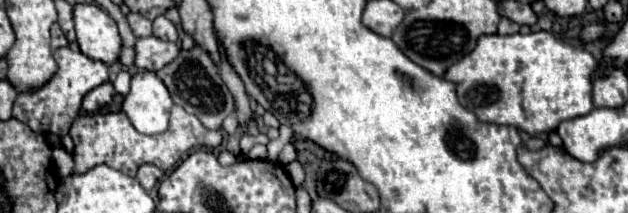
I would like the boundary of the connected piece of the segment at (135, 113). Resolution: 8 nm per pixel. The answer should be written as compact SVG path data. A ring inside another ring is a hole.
M140 71L132 77L132 89L124 97L124 113L144 135L164 133L168 129L172 97L154 71Z

